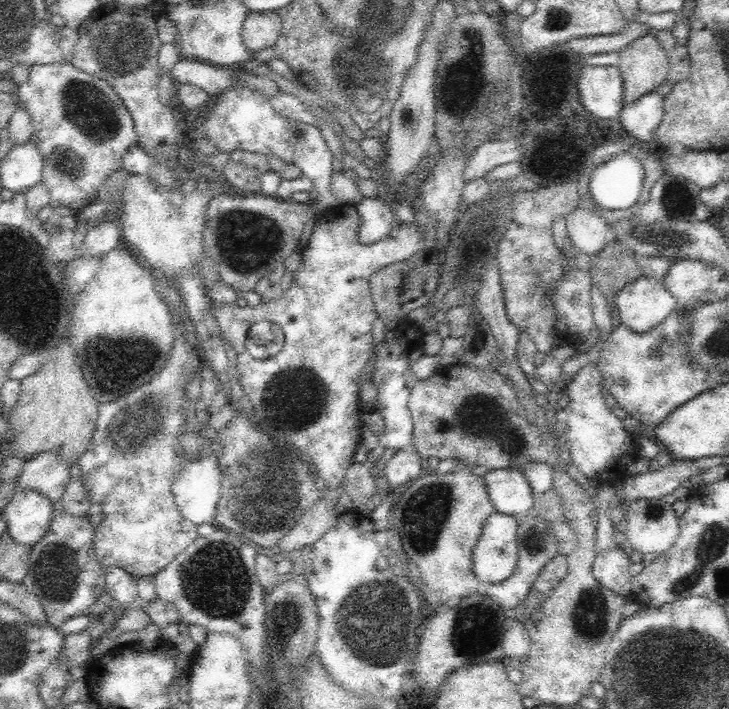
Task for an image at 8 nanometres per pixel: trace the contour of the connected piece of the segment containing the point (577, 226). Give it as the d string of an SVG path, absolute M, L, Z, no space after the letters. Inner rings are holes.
M576 206L570 214L565 216L567 235L579 252L588 255L600 252L608 242L614 240L609 228L609 223L602 219L596 212L588 212Z

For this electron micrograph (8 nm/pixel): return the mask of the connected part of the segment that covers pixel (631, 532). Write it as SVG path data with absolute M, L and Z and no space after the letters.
M661 498L636 500L627 505L624 512L622 528L628 534L628 542L644 550L645 556L662 556L678 540L679 517L672 504Z

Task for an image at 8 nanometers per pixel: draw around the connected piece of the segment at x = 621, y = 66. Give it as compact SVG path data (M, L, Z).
M654 32L634 40L619 55L616 66L624 81L625 103L632 103L666 83L671 63Z

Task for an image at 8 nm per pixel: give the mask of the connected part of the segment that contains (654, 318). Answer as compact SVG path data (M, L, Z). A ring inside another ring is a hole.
M638 276L622 287L614 298L614 306L618 309L617 323L624 324L633 332L649 332L656 328L667 316L678 309L686 310L685 306L677 302L672 293L664 286L661 278L646 278Z

